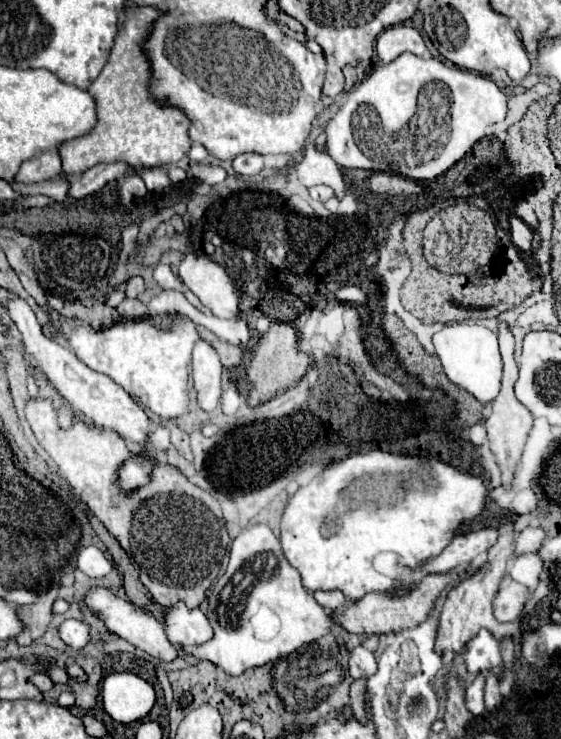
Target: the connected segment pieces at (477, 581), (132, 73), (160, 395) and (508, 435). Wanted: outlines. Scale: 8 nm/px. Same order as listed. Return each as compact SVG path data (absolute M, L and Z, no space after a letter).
M500 543L496 547L492 547L488 551L488 561L468 579L464 579L460 585L456 585L444 605L442 605L442 613L440 613L440 627L438 627L438 641L436 641L436 649L438 653L446 653L452 651L454 655L462 655L466 651L466 643L470 641L470 637L474 637L474 633L478 633L478 629L486 627L494 633L494 637L504 637L504 635L516 635L520 629L510 625L510 623L500 623L494 617L494 597L498 593L498 583L504 577L504 569L506 569L506 559L508 555L514 551L512 547L514 543L502 547Z
M128 5L120 15L110 59L90 87L98 109L98 125L92 133L72 139L60 147L64 173L84 173L96 163L112 161L126 161L132 167L166 165L180 161L190 151L190 119L186 113L174 105L154 101L150 93L152 65L146 57L144 43L148 41L158 17L162 17L160 9L138 5Z
M178 315L170 331L158 329L150 317L116 323L108 329L92 333L86 327L76 327L68 335L72 351L94 371L106 373L122 385L132 397L142 399L142 405L162 419L176 419L188 411L188 365L192 347L198 341L194 323Z
M504 321L498 323L498 339L500 339L500 351L502 351L502 361L504 361L504 377L502 377L502 391L492 403L490 415L486 419L486 431L488 431L490 447L496 453L496 461L500 463L500 469L502 469L502 483L508 485L512 481L516 463L522 455L528 431L532 427L532 413L514 395L514 383L518 379L518 365L514 361L514 335L510 331L510 325Z

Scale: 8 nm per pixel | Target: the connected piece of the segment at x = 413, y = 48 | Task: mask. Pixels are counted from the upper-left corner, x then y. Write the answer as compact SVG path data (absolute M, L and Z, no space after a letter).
M400 23L400 25L388 27L386 31L382 31L378 35L376 55L380 57L380 61L390 63L404 51L410 51L414 55L426 55L428 53L420 33L414 27L408 27L408 25Z

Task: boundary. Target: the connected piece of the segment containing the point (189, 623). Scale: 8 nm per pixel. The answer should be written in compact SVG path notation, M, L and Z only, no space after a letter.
M180 601L166 617L166 635L170 643L202 645L214 637L214 629L200 609L188 609Z

